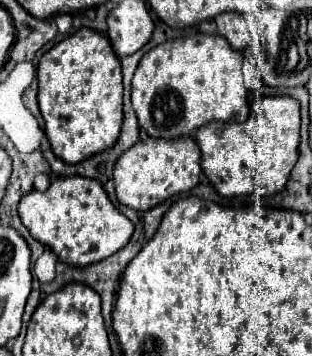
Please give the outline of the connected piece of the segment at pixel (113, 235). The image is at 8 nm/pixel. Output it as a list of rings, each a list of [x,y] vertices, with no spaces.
[[[57,177],[45,191],[29,191],[19,201],[19,217],[29,233],[51,247],[63,263],[79,267],[113,255],[133,235],[133,223],[109,201],[103,185],[87,177]]]

